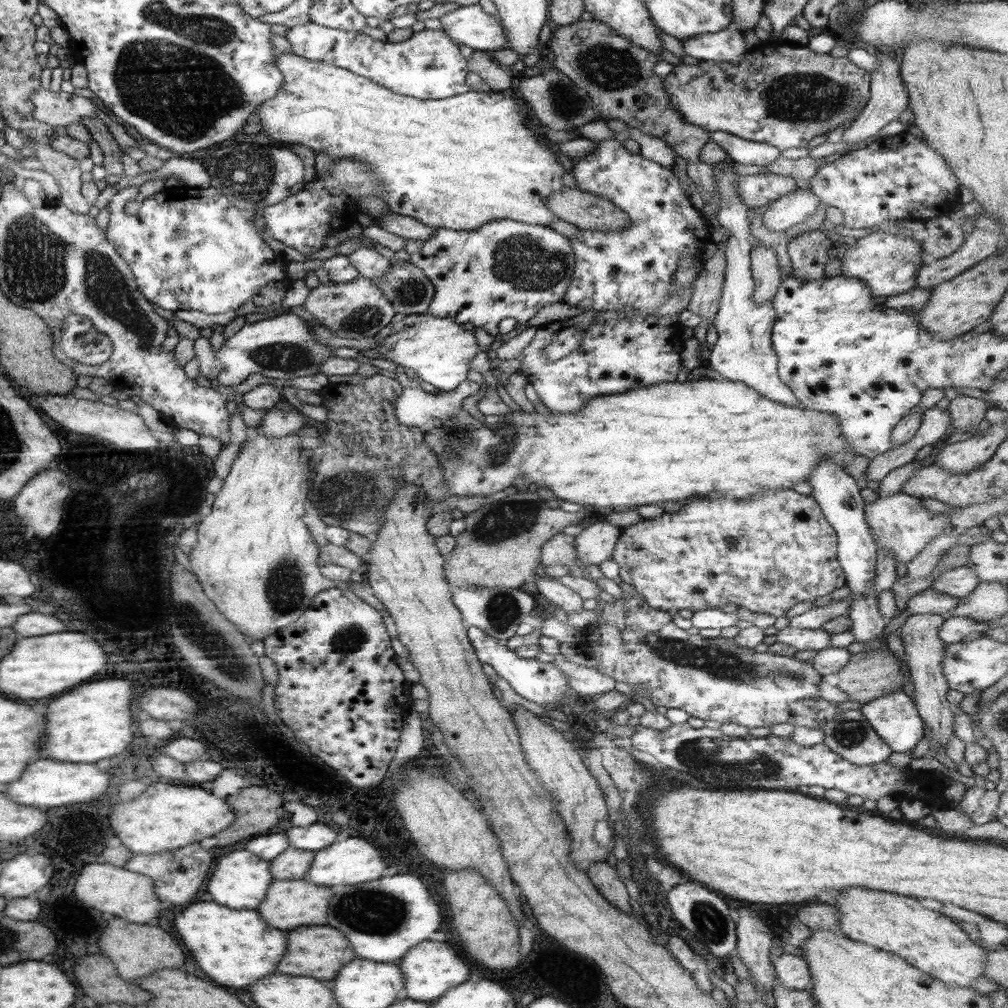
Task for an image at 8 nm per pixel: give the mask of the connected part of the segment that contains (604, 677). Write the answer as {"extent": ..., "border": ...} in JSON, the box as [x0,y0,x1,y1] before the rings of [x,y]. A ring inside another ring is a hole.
{"extent":[550,656,616,698],"border":[[[563,656],[556,657],[550,663],[554,663],[567,674],[572,691],[587,698],[594,698],[605,692],[610,692],[616,686],[616,681],[607,674],[602,674],[595,668],[572,663]]]}

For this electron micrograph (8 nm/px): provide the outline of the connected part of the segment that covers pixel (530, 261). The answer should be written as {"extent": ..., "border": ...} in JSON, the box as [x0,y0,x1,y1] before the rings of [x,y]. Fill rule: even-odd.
{"extent":[411,218,575,335],"border":[[[508,218],[502,220],[492,220],[488,224],[475,228],[474,230],[450,230],[448,228],[435,228],[435,233],[423,243],[422,248],[411,254],[411,263],[418,266],[423,270],[423,273],[430,279],[431,284],[434,286],[434,297],[430,302],[427,314],[436,318],[450,318],[454,320],[456,324],[471,323],[475,327],[480,327],[489,332],[491,335],[497,335],[498,325],[500,321],[505,318],[514,318],[518,321],[519,325],[524,325],[544,306],[548,306],[554,303],[562,303],[564,299],[564,293],[570,285],[570,277],[572,277],[573,265],[575,264],[575,258],[573,254],[573,248],[571,245],[571,238],[566,237],[547,226],[540,226],[534,224],[526,224],[522,222],[516,222]]]}

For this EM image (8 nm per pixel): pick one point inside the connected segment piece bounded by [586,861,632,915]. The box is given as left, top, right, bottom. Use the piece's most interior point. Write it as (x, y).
(605, 877)

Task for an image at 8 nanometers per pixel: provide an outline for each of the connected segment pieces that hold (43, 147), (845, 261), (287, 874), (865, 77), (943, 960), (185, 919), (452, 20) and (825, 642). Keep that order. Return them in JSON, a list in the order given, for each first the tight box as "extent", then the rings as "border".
[{"extent":[23,136,91,214],"border":[[[29,136],[23,137],[28,139],[25,146],[29,145],[34,148],[36,152],[34,157],[38,158],[44,166],[42,170],[52,174],[59,185],[61,195],[58,202],[70,210],[88,214],[91,205],[86,201],[86,197],[80,193],[82,184],[80,179],[81,161],[54,150],[48,144],[38,144]]]},{"extent":[842,231,922,299],"border":[[[875,231],[846,247],[842,256],[842,276],[862,279],[868,284],[872,296],[883,299],[894,297],[917,287],[917,273],[922,262],[922,246],[914,237]]]},{"extent":[270,847,315,880],"border":[[[290,847],[270,861],[274,870],[270,870],[275,880],[302,880],[307,878],[308,871],[313,863],[315,852],[302,850],[301,848]]]},{"extent":[663,42,871,150],"border":[[[769,42],[748,50],[735,63],[724,61],[700,61],[698,64],[680,63],[663,78],[665,92],[670,94],[671,103],[691,123],[709,132],[724,131],[728,134],[776,146],[778,150],[807,148],[816,136],[830,133],[838,126],[848,128],[867,105],[871,92],[871,75],[848,60],[818,54],[807,46]]]},{"extent":[835,888,987,988],"border":[[[848,888],[840,894],[840,898],[837,898],[835,906],[841,914],[839,925],[844,936],[856,942],[873,946],[878,950],[895,954],[909,962],[914,968],[945,982],[947,985],[968,988],[977,977],[985,974],[987,949],[973,942],[968,933],[954,922],[952,917],[928,910],[918,899],[884,891]]]},{"extent":[174,902,286,988],"border":[[[196,902],[174,920],[178,936],[198,966],[220,986],[246,988],[262,976],[276,974],[278,962],[286,954],[286,932],[268,926],[254,910],[232,910],[216,902]]]},{"extent":[439,4,509,55],"border":[[[479,4],[459,7],[439,19],[443,31],[454,42],[470,46],[474,51],[487,51],[492,55],[509,46],[500,19],[486,13]]]},{"extent":[775,625,831,651],"border":[[[788,625],[784,629],[775,631],[775,635],[778,642],[789,644],[796,651],[824,650],[831,644],[831,634],[822,629],[810,630]]]}]

